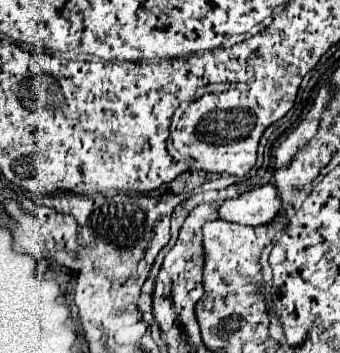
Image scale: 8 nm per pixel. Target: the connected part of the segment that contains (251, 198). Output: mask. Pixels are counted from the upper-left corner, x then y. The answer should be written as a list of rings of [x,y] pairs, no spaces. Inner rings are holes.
[[[269,182],[255,190],[241,194],[235,200],[225,200],[219,206],[219,220],[261,226],[273,222],[281,208],[281,200],[275,194],[275,186]]]

